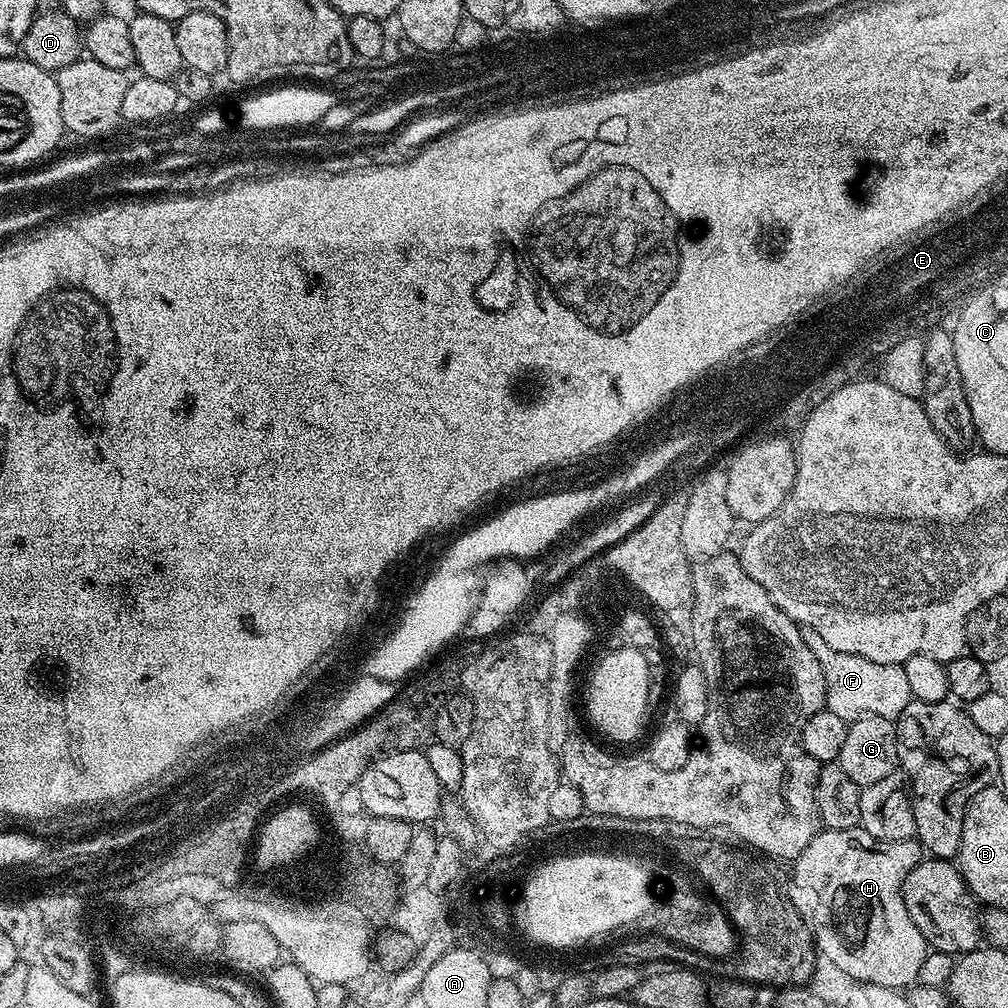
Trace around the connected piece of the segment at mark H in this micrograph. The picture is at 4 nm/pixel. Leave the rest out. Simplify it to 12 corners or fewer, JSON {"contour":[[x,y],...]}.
{"contour":[[817,832],[792,876],[819,954],[862,985],[917,983],[920,841]]}

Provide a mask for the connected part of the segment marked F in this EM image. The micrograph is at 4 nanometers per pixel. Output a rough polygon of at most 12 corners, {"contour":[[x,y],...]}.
{"contour":[[813,628],[827,711],[895,721],[913,697],[901,665],[834,650]]}

